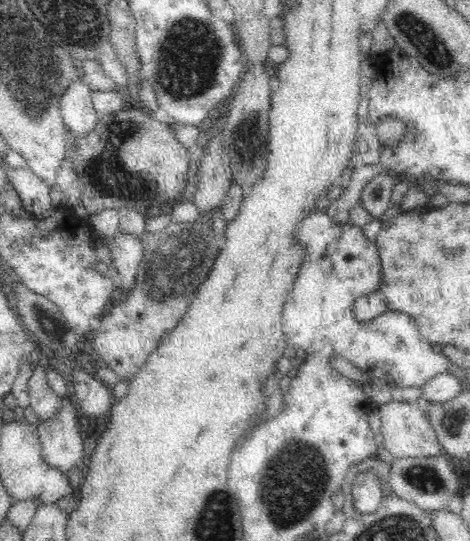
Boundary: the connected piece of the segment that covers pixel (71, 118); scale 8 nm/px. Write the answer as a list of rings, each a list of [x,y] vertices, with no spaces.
[[[80,75],[66,87],[66,91],[60,97],[61,118],[68,129],[67,133],[75,137],[86,137],[86,133],[92,133],[99,115],[94,110],[91,89],[81,82]]]

